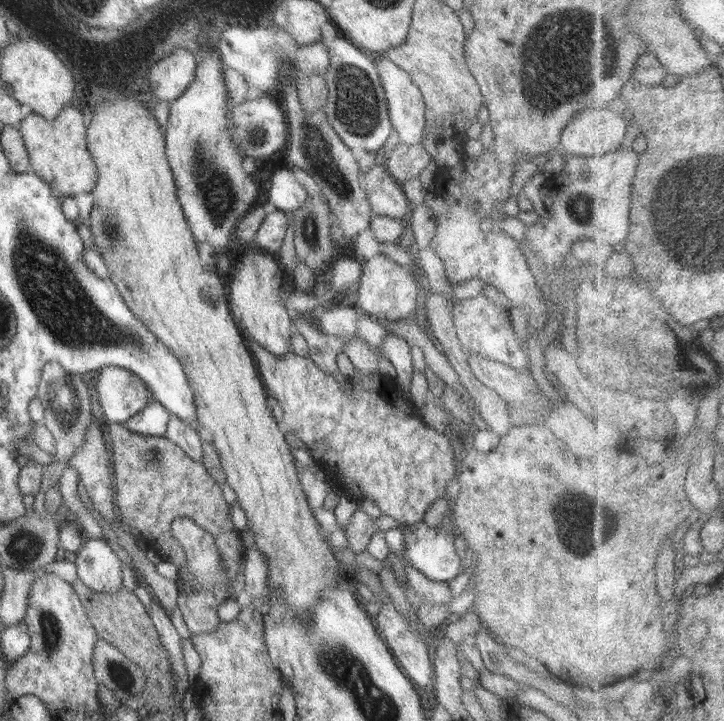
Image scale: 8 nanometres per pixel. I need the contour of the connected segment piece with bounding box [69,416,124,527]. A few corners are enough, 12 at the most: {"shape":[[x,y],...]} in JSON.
{"shape":[[92,416],[69,465],[92,506],[119,527],[112,462]]}

